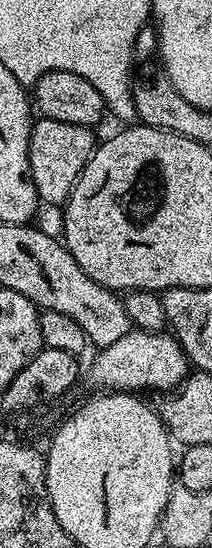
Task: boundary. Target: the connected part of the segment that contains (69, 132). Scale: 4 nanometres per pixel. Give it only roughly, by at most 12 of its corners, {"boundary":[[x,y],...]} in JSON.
{"boundary":[[47,117],[30,131],[43,206],[65,206],[88,159],[88,125]]}

